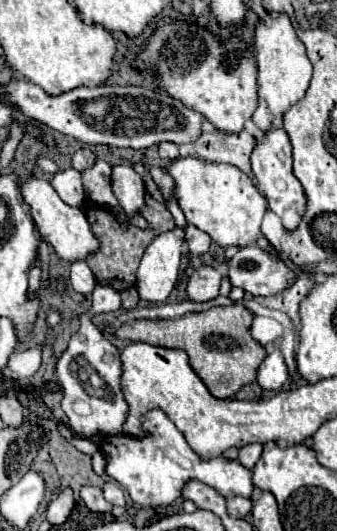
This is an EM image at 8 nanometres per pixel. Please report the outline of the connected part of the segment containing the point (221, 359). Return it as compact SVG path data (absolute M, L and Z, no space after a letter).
M242 305L212 307L202 313L190 313L178 319L140 319L122 325L116 331L118 339L130 343L152 343L156 347L182 349L188 353L192 369L216 399L230 399L240 387L256 381L256 369L266 357L266 349L250 337L250 323L254 315Z

